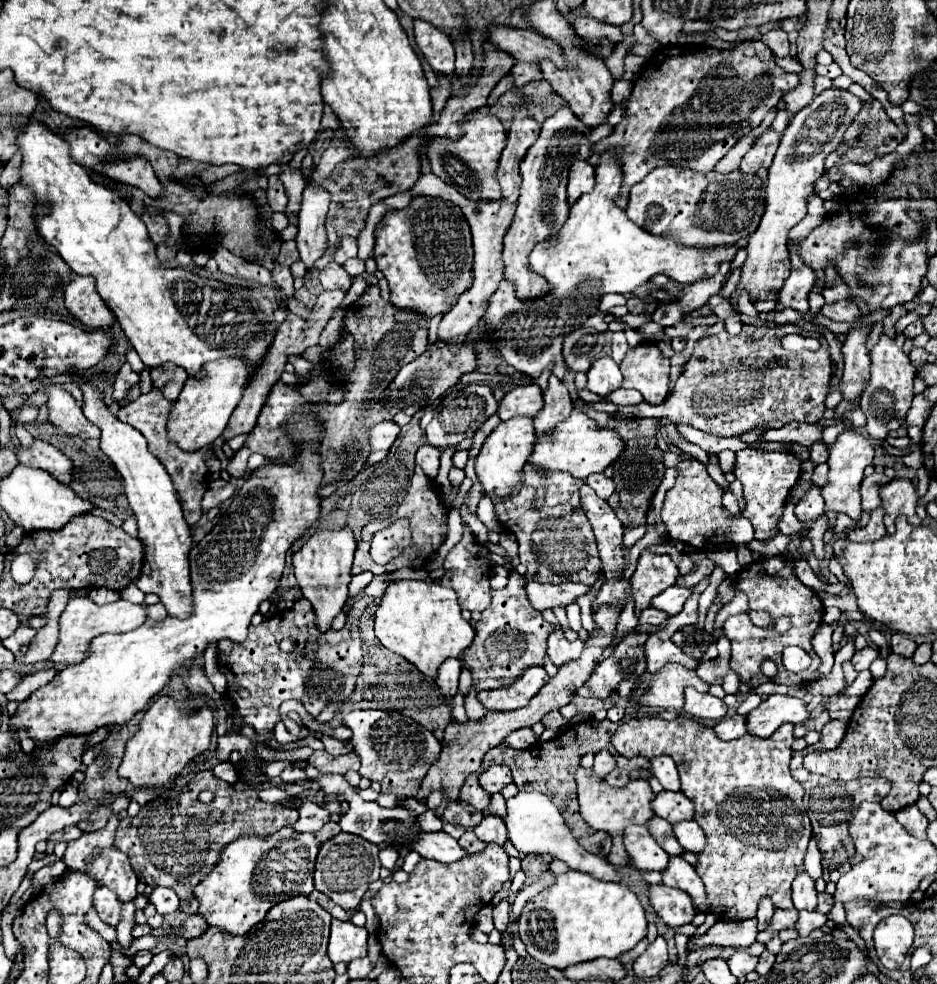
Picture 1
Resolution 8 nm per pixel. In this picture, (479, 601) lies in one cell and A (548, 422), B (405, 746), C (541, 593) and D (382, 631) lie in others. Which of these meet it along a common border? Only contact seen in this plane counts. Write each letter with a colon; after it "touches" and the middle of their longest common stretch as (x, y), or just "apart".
A: apart
B: apart
C: apart
D: touches (453, 591)

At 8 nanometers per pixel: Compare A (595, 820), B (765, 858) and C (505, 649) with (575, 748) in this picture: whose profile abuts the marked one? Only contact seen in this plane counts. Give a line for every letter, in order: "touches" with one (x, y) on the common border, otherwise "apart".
A: touches (598, 830)
B: touches (611, 742)
C: apart

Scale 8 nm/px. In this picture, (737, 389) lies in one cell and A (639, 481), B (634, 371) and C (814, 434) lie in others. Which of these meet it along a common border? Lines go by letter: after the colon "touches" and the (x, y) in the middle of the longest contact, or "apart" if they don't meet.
A: touches (597, 410)
B: touches (658, 403)
C: touches (791, 422)

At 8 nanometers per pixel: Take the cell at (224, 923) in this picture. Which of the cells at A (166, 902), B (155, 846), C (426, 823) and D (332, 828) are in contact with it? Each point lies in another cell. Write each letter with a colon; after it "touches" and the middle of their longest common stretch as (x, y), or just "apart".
A: apart
B: touches (220, 855)
C: apart
D: touches (315, 840)

